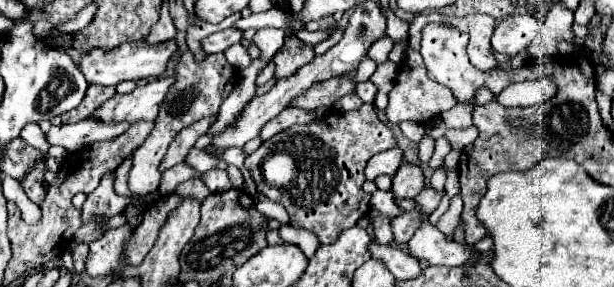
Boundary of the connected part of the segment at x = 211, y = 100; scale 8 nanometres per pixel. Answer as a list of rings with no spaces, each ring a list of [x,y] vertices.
[[[185,51],[185,53],[181,53],[181,57],[175,65],[173,79],[175,79],[175,83],[171,85],[169,93],[165,95],[165,101],[159,107],[159,115],[155,119],[153,131],[149,133],[145,143],[139,145],[139,149],[135,149],[135,153],[133,153],[133,167],[129,171],[129,187],[137,195],[147,195],[147,193],[153,193],[159,189],[159,179],[161,179],[159,165],[161,165],[161,159],[165,157],[171,141],[183,127],[189,127],[195,121],[215,115],[219,111],[221,103],[229,97],[235,83],[239,81],[239,69],[235,69],[225,59],[223,53],[205,55],[203,61],[195,61],[195,55],[191,51]]]

